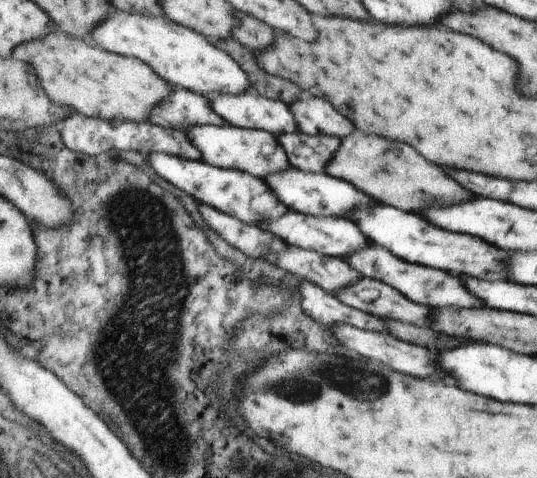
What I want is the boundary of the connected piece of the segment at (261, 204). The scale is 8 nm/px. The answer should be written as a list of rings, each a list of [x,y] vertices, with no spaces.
[[[152,152],[148,156],[153,172],[156,172],[160,178],[189,193],[200,204],[207,204],[210,208],[217,208],[220,212],[238,217],[238,220],[246,224],[258,226],[268,220],[278,220],[290,212],[264,179],[252,176],[250,173],[215,167],[204,160],[186,160],[169,154]]]

